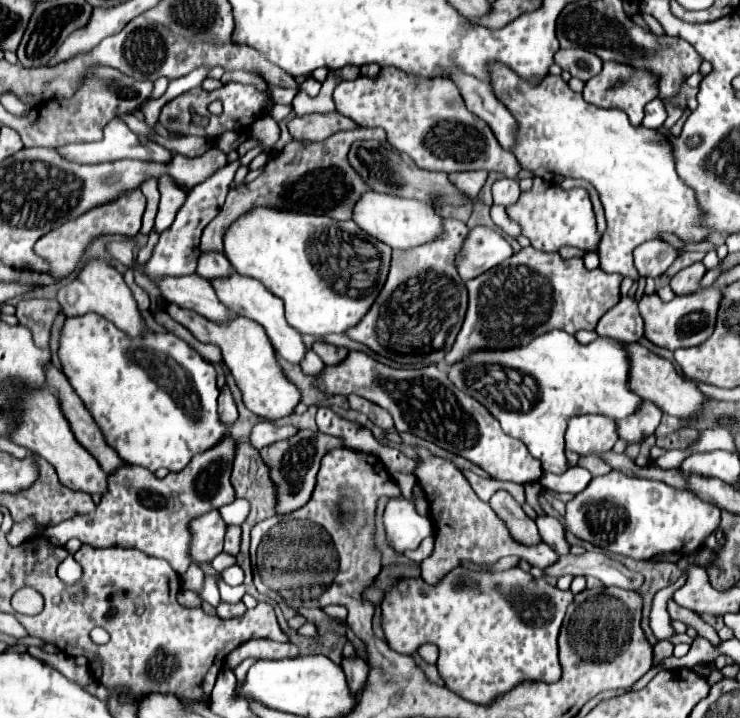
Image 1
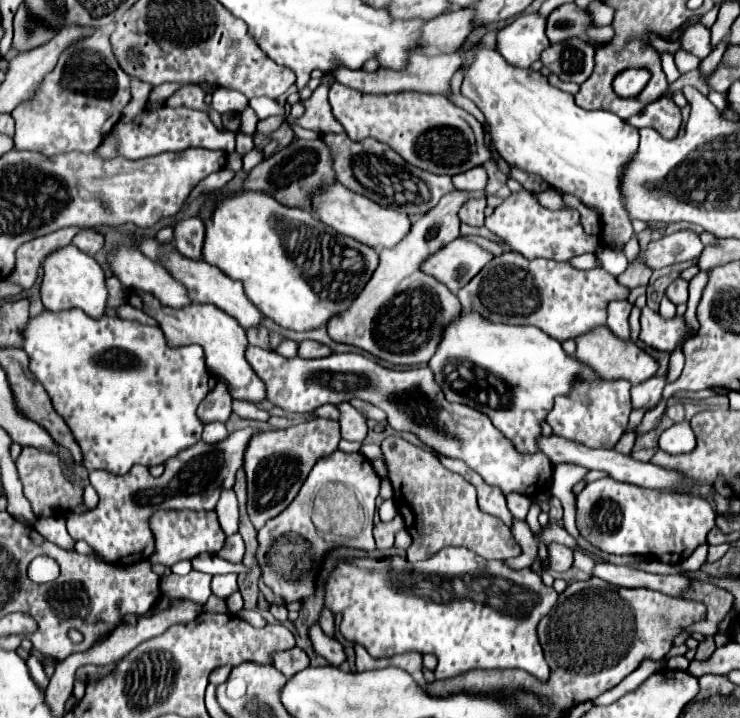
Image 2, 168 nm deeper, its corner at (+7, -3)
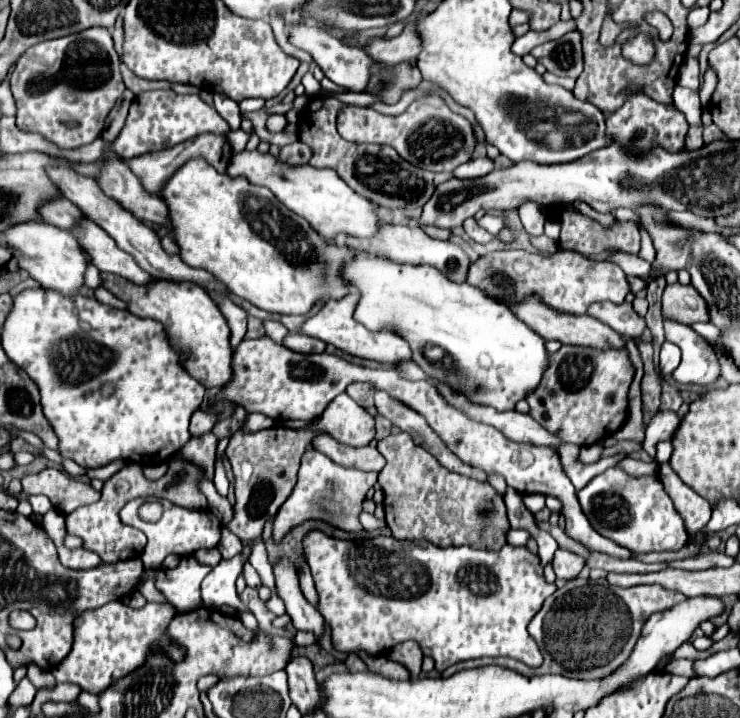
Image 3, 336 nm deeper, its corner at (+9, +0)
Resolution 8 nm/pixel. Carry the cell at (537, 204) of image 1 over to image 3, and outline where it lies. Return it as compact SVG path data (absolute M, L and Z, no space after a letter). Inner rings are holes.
M486 214L484 218L478 220L478 224L484 226L490 234L496 236L502 228L506 228L506 216L502 216L502 214L500 214L500 216L496 216L496 214Z

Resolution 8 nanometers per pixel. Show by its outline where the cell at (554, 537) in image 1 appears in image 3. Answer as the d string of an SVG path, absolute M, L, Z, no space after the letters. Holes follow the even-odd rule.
M558 548L556 554L554 554L554 560L552 560L552 568L556 572L558 578L564 578L564 580L572 580L580 574L580 570L584 568L584 560L570 552L570 550L562 550Z

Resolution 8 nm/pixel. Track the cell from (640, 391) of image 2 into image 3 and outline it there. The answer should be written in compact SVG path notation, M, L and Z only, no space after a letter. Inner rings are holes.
M664 342L662 350L660 350L662 376L670 376L670 372L674 372L678 364L680 364L680 348L672 342Z

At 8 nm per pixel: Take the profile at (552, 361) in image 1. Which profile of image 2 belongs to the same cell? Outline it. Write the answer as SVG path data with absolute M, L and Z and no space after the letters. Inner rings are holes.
M462 311L452 323L448 323L448 327L444 327L444 335L428 367L432 369L436 383L442 387L450 403L464 403L468 407L486 413L490 421L522 453L538 453L536 437L540 435L540 421L544 421L546 413L552 409L554 397L566 395L576 377L586 379L596 377L590 367L580 363L576 357L568 357L560 347L560 343L552 339L548 333L528 325L520 327L520 325L494 323L486 317L476 315L476 311Z

